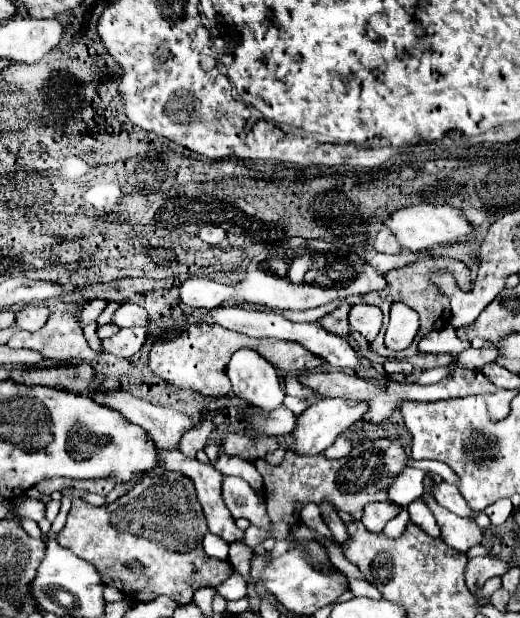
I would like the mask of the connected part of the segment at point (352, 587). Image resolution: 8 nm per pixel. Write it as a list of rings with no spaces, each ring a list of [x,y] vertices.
[[[345,577],[345,583],[349,587],[349,591],[355,595],[355,597],[369,597],[369,599],[381,599],[381,593],[377,591],[377,587],[373,587],[367,579],[359,577]]]

